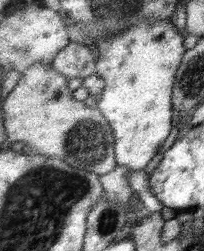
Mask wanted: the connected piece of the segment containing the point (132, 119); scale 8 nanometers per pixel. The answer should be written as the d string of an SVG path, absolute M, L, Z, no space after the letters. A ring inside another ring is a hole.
M141 19L117 36L109 36L107 40L94 39L93 46L99 48L100 52L94 62L94 72L105 81L97 109L114 127L114 150L118 165L129 167L132 171L143 170L169 138L173 126L171 110L174 107L171 106L171 88L174 88L173 80L177 80L179 66L186 54L183 43L186 34L179 34L171 21Z

